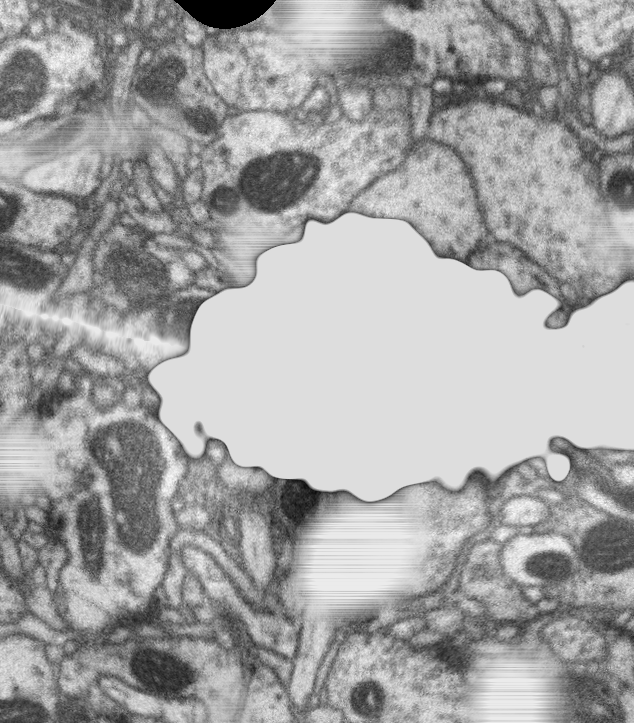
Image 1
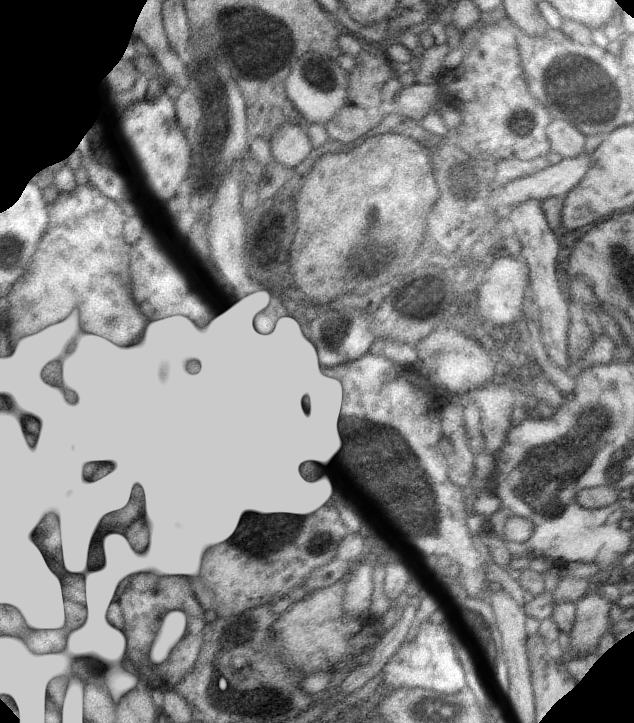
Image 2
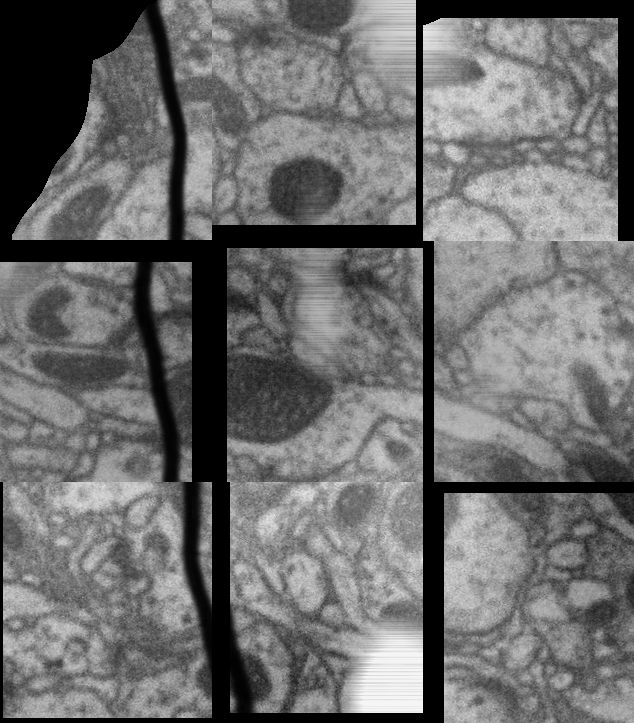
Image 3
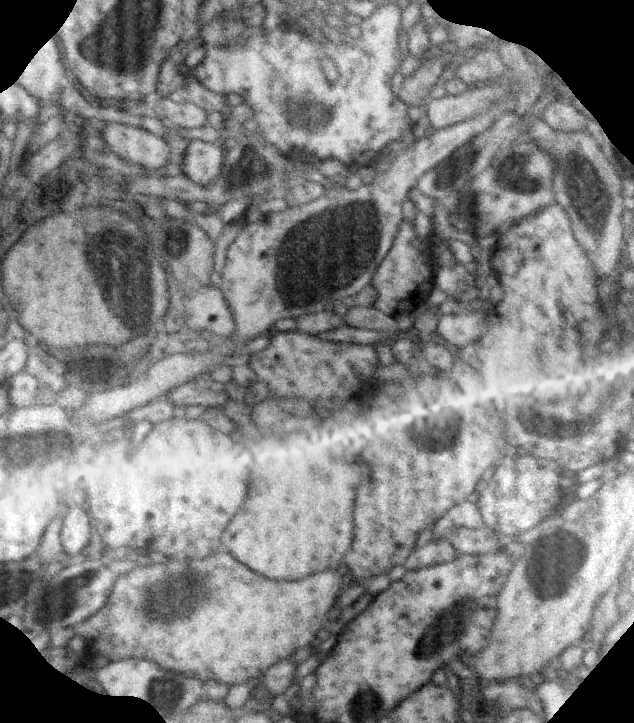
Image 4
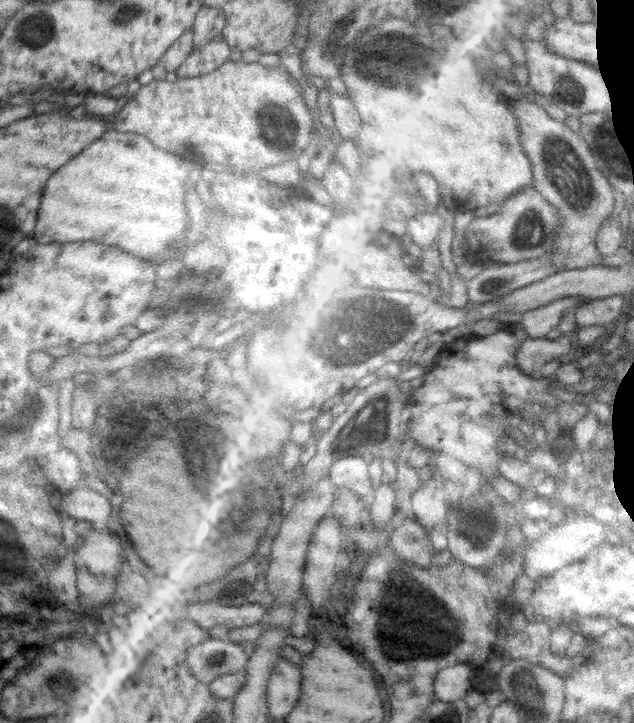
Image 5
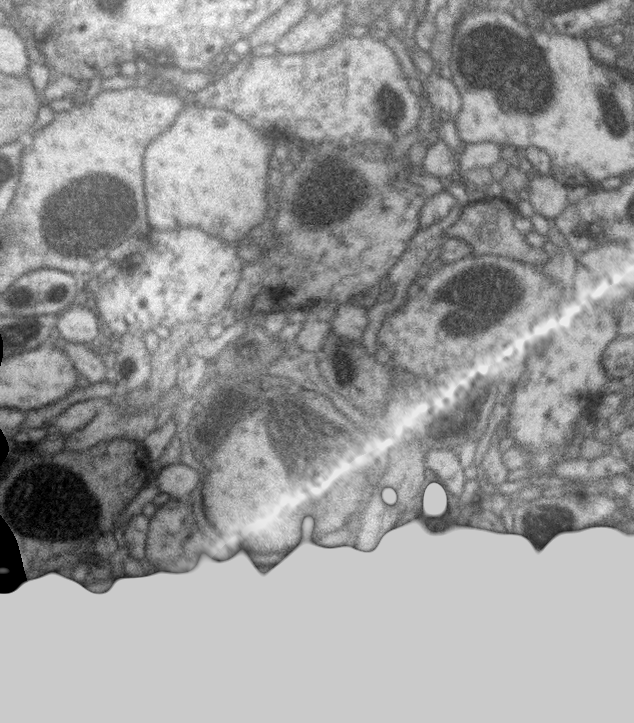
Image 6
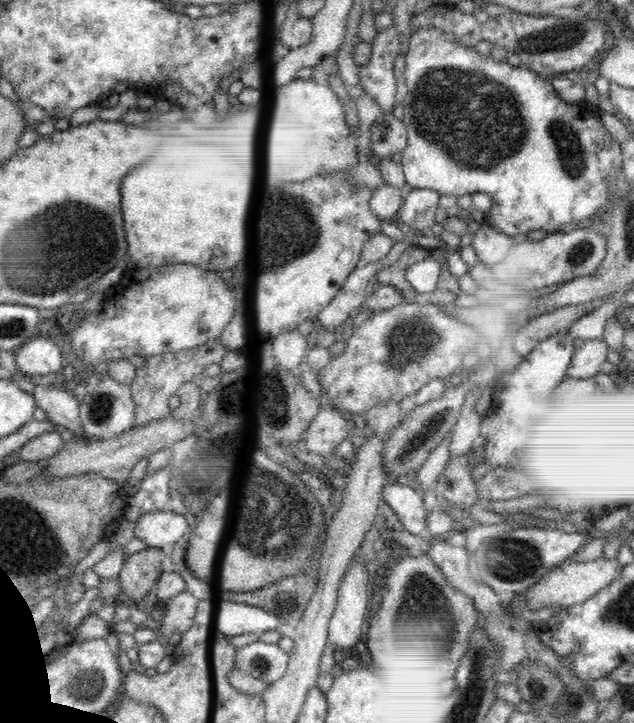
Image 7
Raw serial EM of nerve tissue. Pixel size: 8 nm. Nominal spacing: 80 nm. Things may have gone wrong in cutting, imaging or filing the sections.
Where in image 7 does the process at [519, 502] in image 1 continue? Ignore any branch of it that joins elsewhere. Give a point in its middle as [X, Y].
[162, 529]

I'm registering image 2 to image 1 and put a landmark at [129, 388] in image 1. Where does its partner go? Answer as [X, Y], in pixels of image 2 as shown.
[494, 516]

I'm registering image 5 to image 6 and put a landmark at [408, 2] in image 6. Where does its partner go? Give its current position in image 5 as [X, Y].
[284, 17]

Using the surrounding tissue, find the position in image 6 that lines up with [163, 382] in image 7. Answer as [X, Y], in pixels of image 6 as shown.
[176, 345]

